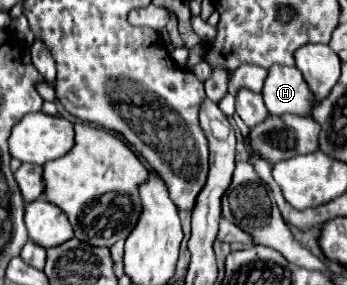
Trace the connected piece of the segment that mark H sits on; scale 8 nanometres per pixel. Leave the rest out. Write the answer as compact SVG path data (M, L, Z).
M272 66L264 80L262 98L270 114L300 114L308 116L312 94L294 66Z

